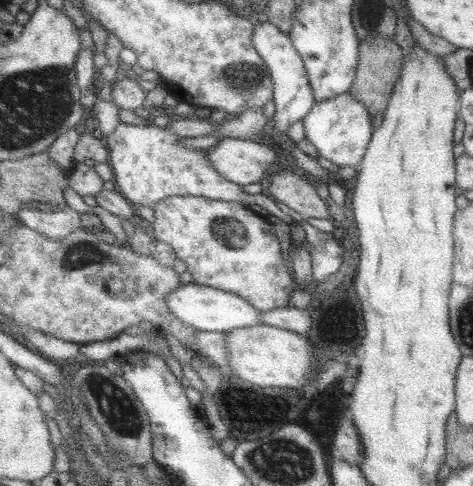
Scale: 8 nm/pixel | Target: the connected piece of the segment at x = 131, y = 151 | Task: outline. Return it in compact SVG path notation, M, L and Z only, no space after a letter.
M119 123L105 138L110 151L110 165L117 177L116 187L124 197L136 206L146 205L152 210L162 200L174 196L196 196L225 202L240 202L244 205L259 205L286 224L294 221L278 206L275 198L266 194L246 194L242 186L230 182L218 173L213 162L202 149L186 149L178 143L182 136L160 126Z

